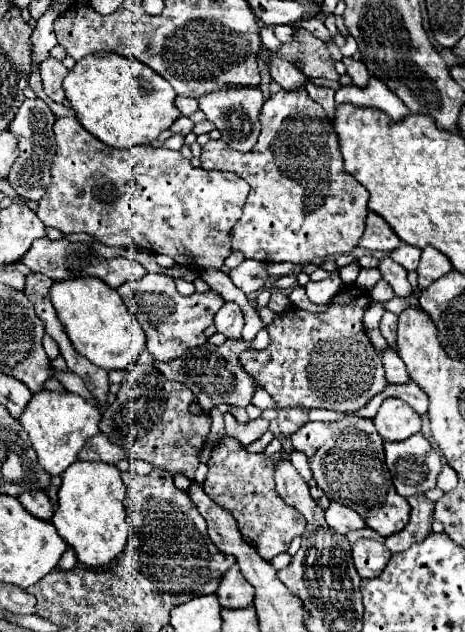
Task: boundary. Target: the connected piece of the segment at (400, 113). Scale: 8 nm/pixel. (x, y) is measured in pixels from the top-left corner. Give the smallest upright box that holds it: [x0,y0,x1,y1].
[336,78,410,120]

